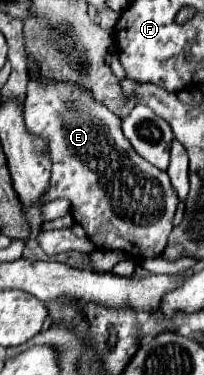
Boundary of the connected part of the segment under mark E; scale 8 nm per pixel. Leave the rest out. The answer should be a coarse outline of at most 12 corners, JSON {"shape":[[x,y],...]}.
{"shape":[[28,61],[42,203],[96,249],[162,255],[176,189],[80,83]]}

